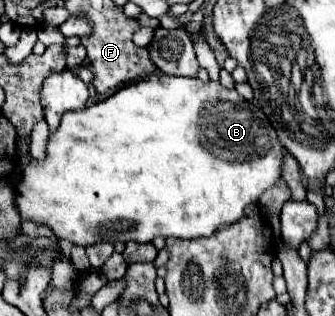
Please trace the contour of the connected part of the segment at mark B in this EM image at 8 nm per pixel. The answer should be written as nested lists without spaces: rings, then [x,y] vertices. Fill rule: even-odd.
[[[154,73],[144,81],[132,83],[116,91],[112,97],[94,103],[92,107],[84,107],[84,111],[68,111],[64,115],[62,125],[56,129],[56,133],[50,133],[46,143],[46,159],[36,161],[32,159],[30,165],[24,169],[18,185],[16,185],[16,209],[20,211],[22,221],[34,221],[38,225],[46,225],[54,231],[58,239],[68,239],[74,245],[94,245],[94,243],[150,243],[154,237],[176,237],[176,239],[196,239],[196,237],[208,237],[212,235],[220,225],[232,225],[244,215],[244,207],[250,203],[258,203],[260,195],[272,187],[280,177],[280,165],[282,165],[282,147],[278,143],[276,131],[270,125],[268,117],[256,107],[254,103],[242,99],[236,89],[228,91],[216,81],[200,81],[196,77],[170,77],[162,73]]]

